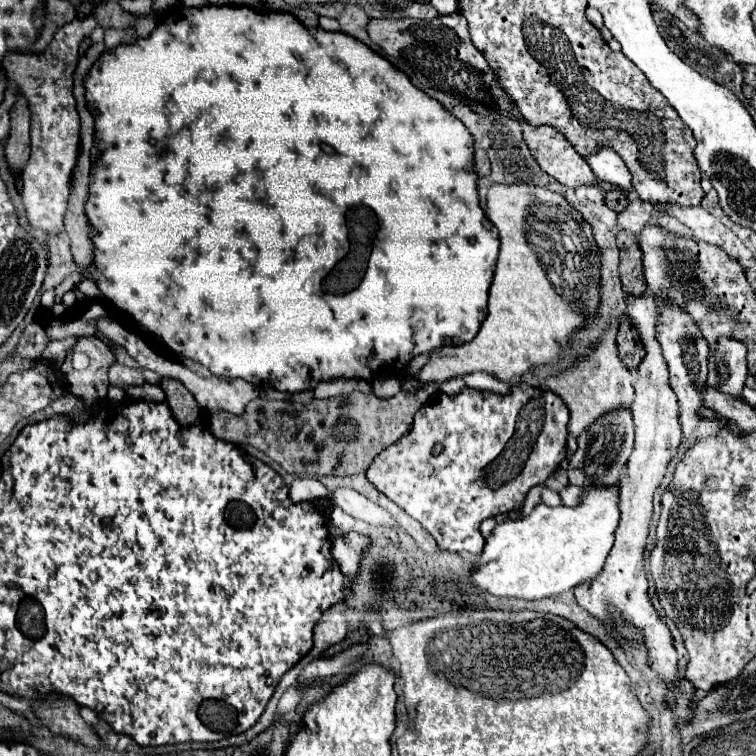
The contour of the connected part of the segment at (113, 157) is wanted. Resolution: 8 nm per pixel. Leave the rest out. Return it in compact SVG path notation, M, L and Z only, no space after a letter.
M182 4L172 6L166 10L166 14L160 18L154 32L146 38L138 38L132 44L120 44L112 50L106 50L90 68L88 76L84 78L86 88L86 104L88 110L94 116L94 138L100 148L100 160L90 170L90 194L86 200L86 218L90 224L90 238L94 244L94 260L92 260L92 274L90 278L98 284L104 298L108 298L112 304L116 304L120 310L128 312L144 330L152 332L154 336L162 338L170 350L176 354L182 354L202 366L206 366L212 374L220 378L242 378L252 384L270 382L270 386L276 386L280 392L296 394L302 390L312 390L320 380L330 380L336 376L346 378L376 378L380 374L386 374L388 370L402 370L414 356L428 354L430 350L444 346L444 344L464 344L470 342L476 332L480 330L480 324L484 322L486 308L488 308L488 290L492 286L494 268L496 268L496 256L498 256L498 232L494 224L488 222L484 210L480 208L476 180L478 174L474 172L474 138L468 132L468 128L452 116L444 106L430 98L428 94L420 92L404 72L400 72L396 66L392 66L384 56L370 50L366 44L356 40L354 36L348 36L344 32L326 32L320 28L304 28L292 14L286 12L272 12L272 14L258 14L250 8L240 6L224 6L216 8L214 4L206 4L202 8L186 8Z

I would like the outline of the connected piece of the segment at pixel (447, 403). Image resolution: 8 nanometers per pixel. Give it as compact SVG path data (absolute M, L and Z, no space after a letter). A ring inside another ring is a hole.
M516 384L510 386L506 396L498 396L494 392L464 386L458 394L438 394L434 404L422 406L414 416L412 430L372 462L368 468L368 480L376 488L382 488L384 496L418 520L436 538L442 550L458 554L470 552L478 556L484 546L480 522L498 514L520 510L526 492L532 486L542 484L556 468L560 468L560 462L566 456L566 438L568 406L554 392ZM436 442L444 444L444 452L438 456L432 454L432 446Z

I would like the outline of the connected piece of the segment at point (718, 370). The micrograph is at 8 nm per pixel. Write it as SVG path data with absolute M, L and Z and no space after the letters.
M722 336L720 344L716 344L716 352L710 354L708 370L710 386L718 392L740 396L748 376L744 344L740 344L740 340L732 340L732 336Z

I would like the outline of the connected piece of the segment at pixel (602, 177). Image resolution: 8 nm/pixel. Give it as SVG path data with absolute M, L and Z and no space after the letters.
M600 148L596 154L590 154L586 160L600 182L610 182L612 186L618 186L620 190L624 190L626 194L634 192L630 182L632 176L624 160L618 154L614 154L610 148Z

